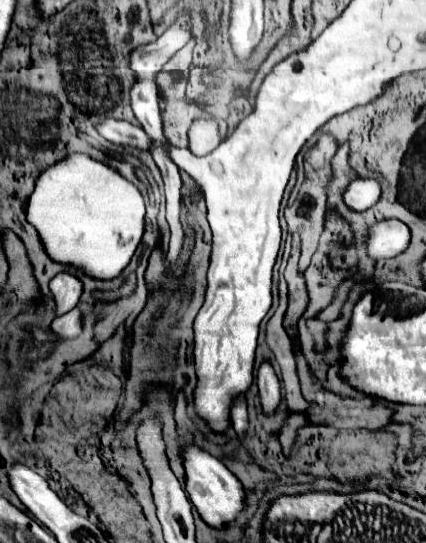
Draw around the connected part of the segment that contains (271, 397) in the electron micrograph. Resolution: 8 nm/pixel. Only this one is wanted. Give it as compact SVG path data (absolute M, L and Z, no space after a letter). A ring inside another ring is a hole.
M263 363L257 377L261 407L265 415L273 415L281 405L281 383L269 363Z

